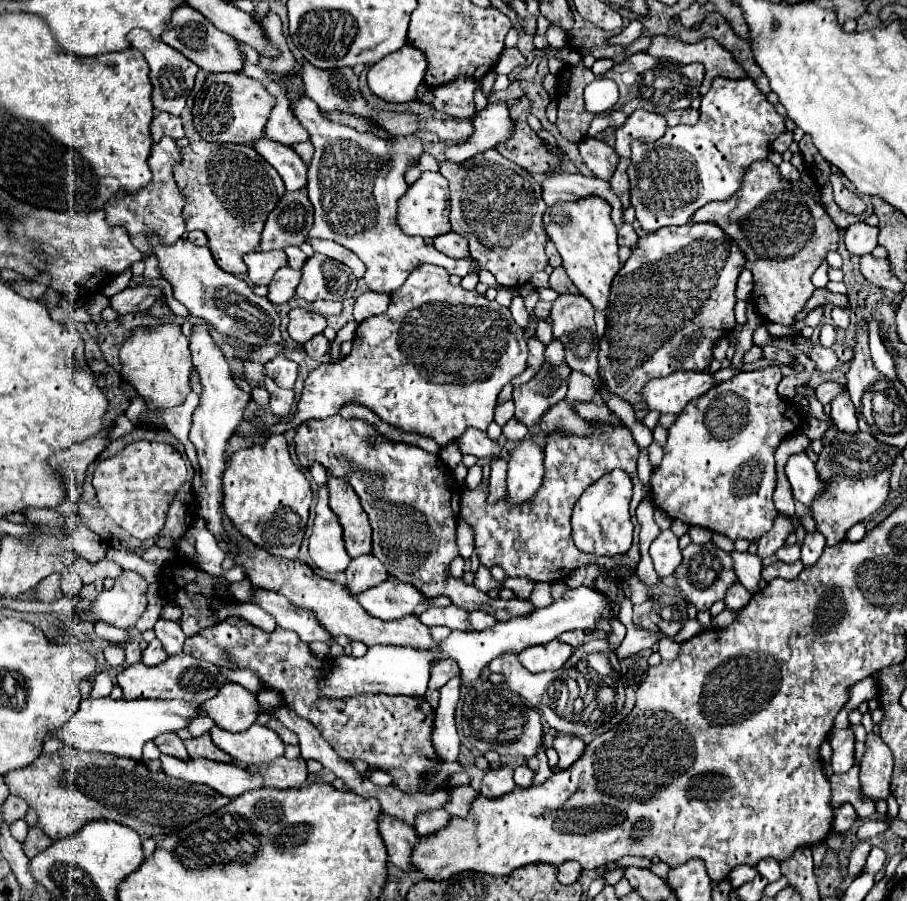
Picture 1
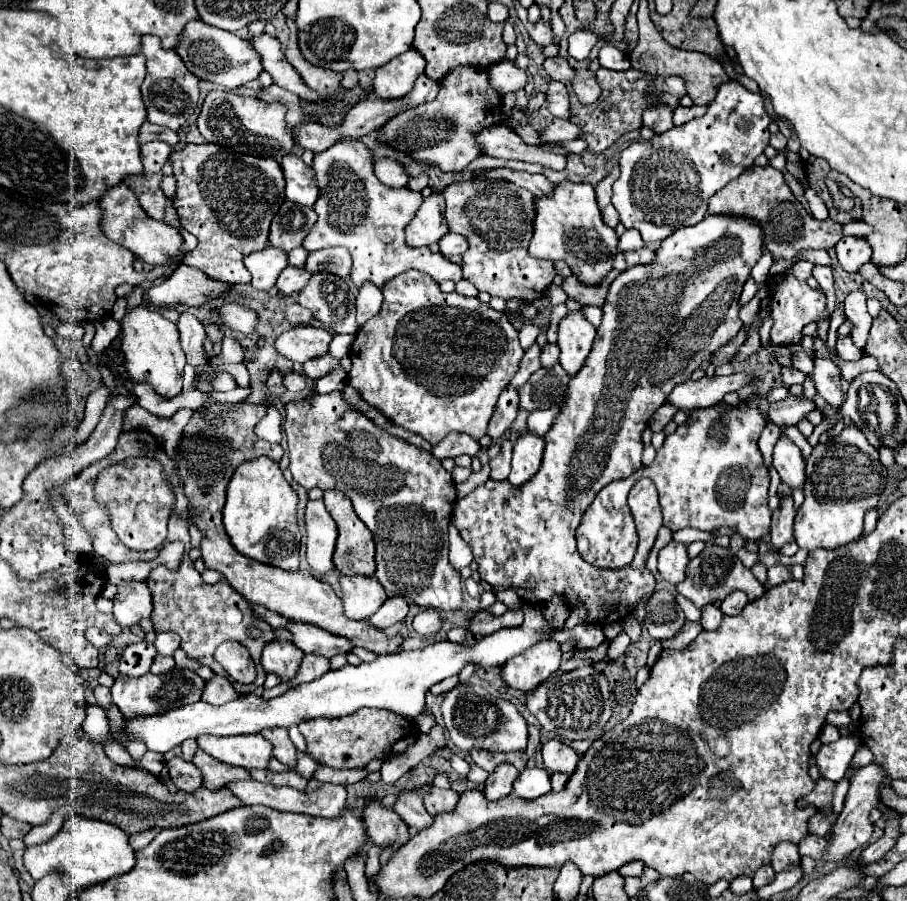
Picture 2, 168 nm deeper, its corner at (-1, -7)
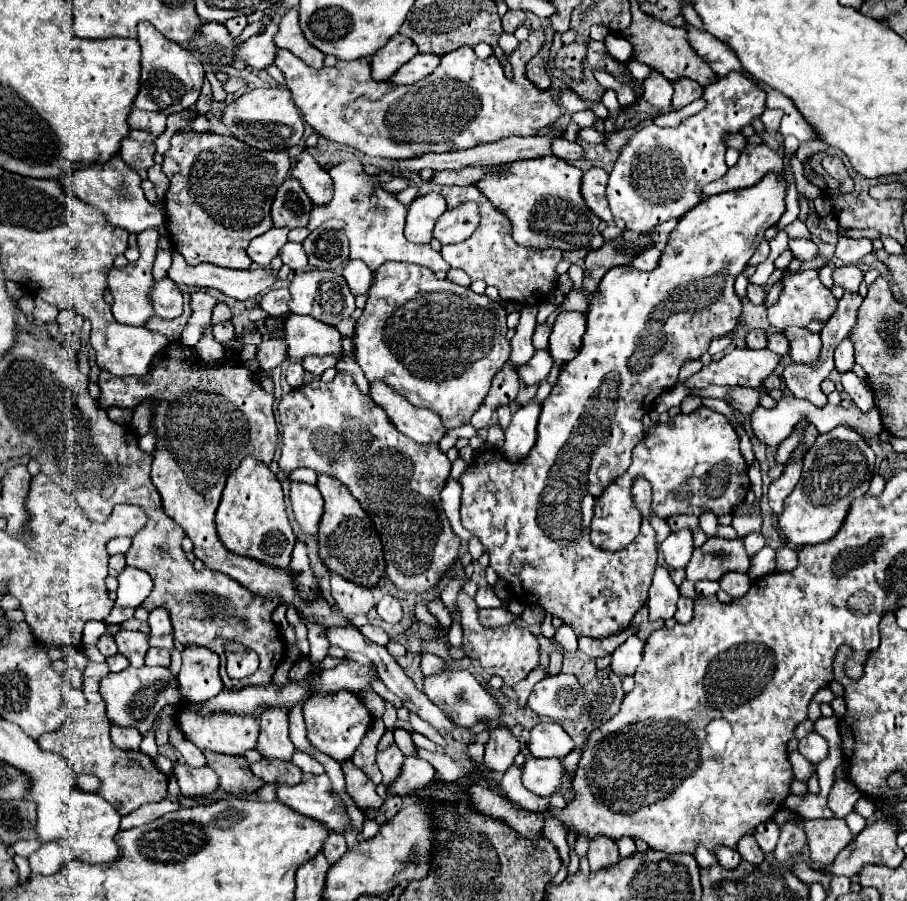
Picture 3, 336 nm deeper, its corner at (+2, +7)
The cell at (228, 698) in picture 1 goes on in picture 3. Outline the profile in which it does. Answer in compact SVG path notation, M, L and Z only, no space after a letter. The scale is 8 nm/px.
M190 646L182 652L182 670L178 674L184 702L202 702L216 696L224 684L218 676L218 654L208 648Z

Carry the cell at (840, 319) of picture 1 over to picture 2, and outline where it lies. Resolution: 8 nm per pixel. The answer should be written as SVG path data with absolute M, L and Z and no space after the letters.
M847 336L847 338L839 338L837 340L837 354L839 354L839 358L843 358L843 360L859 360L863 354L861 354L861 350L857 350L857 346L851 342L851 338Z

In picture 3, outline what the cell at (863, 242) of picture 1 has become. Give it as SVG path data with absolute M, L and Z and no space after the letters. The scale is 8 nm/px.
M838 234L838 244L836 244L836 258L840 258L844 264L854 264L860 258L864 258L866 254L872 252L872 240L868 238L848 238L844 234Z

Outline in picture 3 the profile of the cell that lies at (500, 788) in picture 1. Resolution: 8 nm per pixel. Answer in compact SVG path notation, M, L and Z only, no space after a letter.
M494 728L490 732L490 740L486 744L484 766L494 774L504 774L512 764L516 754L520 752L520 742L512 736L510 728Z

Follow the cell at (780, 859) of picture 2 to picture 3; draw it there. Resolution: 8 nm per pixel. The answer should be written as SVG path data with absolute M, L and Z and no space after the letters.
M772 820L762 824L762 828L758 828L758 832L754 834L756 842L760 844L760 848L766 852L766 854L772 854L776 844L778 844L778 836L780 836L780 826L774 824Z

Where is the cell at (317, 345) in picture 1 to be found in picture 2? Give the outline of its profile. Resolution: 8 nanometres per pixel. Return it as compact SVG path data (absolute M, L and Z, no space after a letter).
M325 354L325 356L321 356L321 358L313 358L313 360L309 360L309 362L303 364L305 376L309 376L309 378L313 378L313 380L327 376L327 374L333 372L337 366L339 366L339 360L333 358L331 354Z

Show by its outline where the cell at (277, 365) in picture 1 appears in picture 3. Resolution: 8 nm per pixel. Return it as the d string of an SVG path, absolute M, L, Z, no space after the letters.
M292 362L292 364L288 366L288 370L286 370L286 380L288 380L288 384L290 384L292 388L302 386L302 376L304 376L302 364L300 364L300 362Z

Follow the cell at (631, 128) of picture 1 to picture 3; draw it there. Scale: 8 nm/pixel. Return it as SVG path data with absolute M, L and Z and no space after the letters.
M652 72L646 80L644 80L644 94L642 98L652 104L654 108L666 112L670 110L670 100L672 100L672 82L666 80L664 76L660 76L658 72Z

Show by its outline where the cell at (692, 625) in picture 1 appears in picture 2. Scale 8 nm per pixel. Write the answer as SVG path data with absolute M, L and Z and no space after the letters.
M685 622L685 626L675 634L675 638L663 640L663 648L675 648L675 650L683 650L691 640L697 638L697 634L701 632L701 624L699 622Z

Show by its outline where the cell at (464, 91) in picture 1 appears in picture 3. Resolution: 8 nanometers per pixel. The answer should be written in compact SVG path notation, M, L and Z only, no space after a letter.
M536 30L532 32L520 46L508 56L512 68L514 68L514 82L504 76L504 70L496 56L490 56L488 60L478 60L474 50L470 46L462 46L446 56L442 56L442 62L438 68L412 86L396 86L392 82L376 82L370 76L370 62L366 58L344 62L340 60L334 68L320 68L314 70L306 66L300 58L296 58L290 50L276 50L274 64L284 72L284 80L292 92L292 100L302 110L306 122L322 136L352 146L364 154L370 156L382 156L382 158L414 158L430 152L452 152L462 148L472 148L478 144L494 142L506 136L534 136L538 128L550 126L560 116L560 106L552 98L550 90L536 88L524 74L526 62L538 54L540 46L544 42L544 32Z

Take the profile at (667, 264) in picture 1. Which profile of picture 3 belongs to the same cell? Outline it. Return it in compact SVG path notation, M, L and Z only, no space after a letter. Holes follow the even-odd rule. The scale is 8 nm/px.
M764 176L752 188L710 196L678 220L658 268L652 272L642 272L632 266L610 268L590 298L588 326L578 356L562 366L556 386L542 402L538 440L526 460L510 464L496 448L486 448L460 478L462 526L482 542L498 578L510 586L516 600L542 606L572 626L576 636L606 638L618 634L648 598L650 580L656 570L656 542L650 524L650 516L654 514L652 486L644 478L632 486L634 502L642 514L642 528L628 548L614 554L606 554L590 544L588 528L596 496L602 494L602 488L612 478L618 478L630 466L632 448L644 438L642 418L652 410L654 400L664 390L678 384L680 366L708 352L712 338L736 328L742 304L734 294L734 280L756 252L756 244L762 242L764 232L784 214L784 194L784 178ZM674 290L678 290L678 300L670 300Z

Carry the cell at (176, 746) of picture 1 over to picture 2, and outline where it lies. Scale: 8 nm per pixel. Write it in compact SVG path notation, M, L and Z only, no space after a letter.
M173 758L171 762L167 762L167 768L169 768L171 782L179 790L191 792L191 790L197 790L203 786L203 774L201 774L201 770L197 770L195 764L185 762L183 758Z

